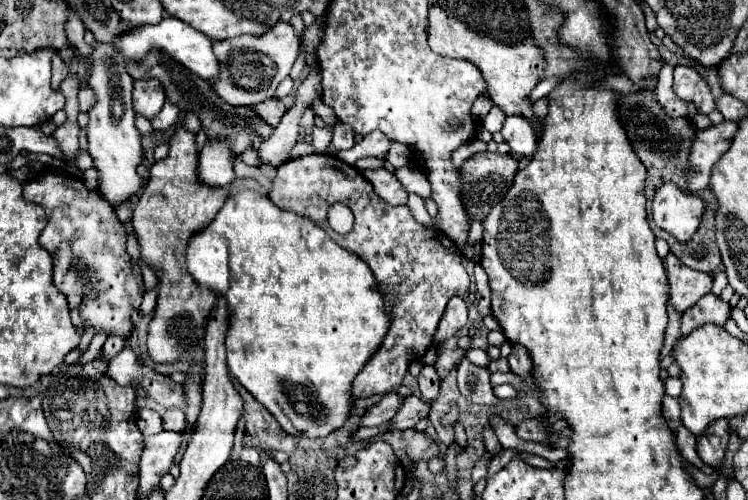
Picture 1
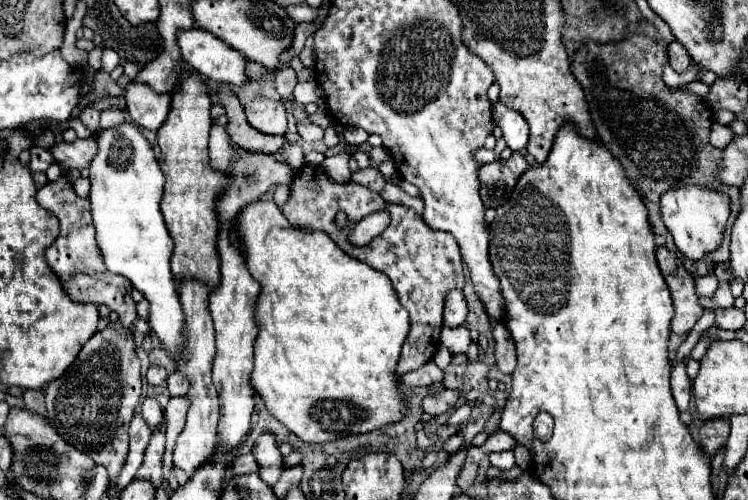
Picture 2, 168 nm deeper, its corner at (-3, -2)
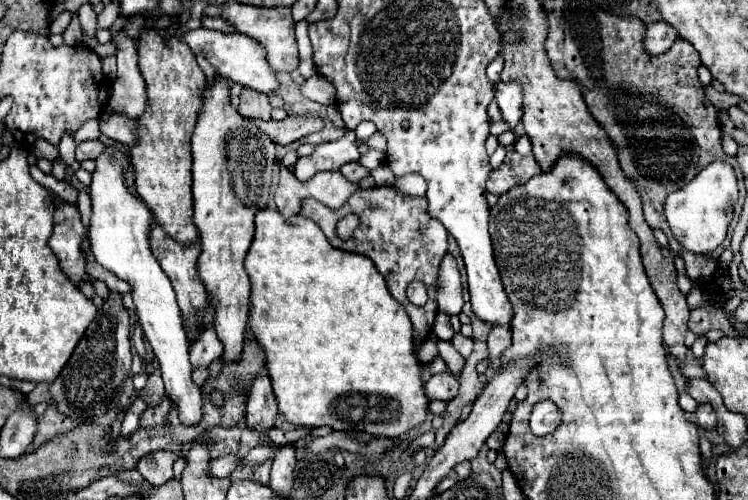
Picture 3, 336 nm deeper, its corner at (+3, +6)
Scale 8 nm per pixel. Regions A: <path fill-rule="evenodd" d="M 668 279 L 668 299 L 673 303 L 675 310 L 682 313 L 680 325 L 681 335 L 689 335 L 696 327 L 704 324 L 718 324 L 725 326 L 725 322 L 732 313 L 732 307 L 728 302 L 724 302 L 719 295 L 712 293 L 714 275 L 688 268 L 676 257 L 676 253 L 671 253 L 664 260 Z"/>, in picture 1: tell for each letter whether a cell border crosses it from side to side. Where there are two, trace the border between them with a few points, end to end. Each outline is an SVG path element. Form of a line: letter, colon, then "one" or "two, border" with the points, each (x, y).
A: two, border (711, 292), (705, 293), (682, 313)

